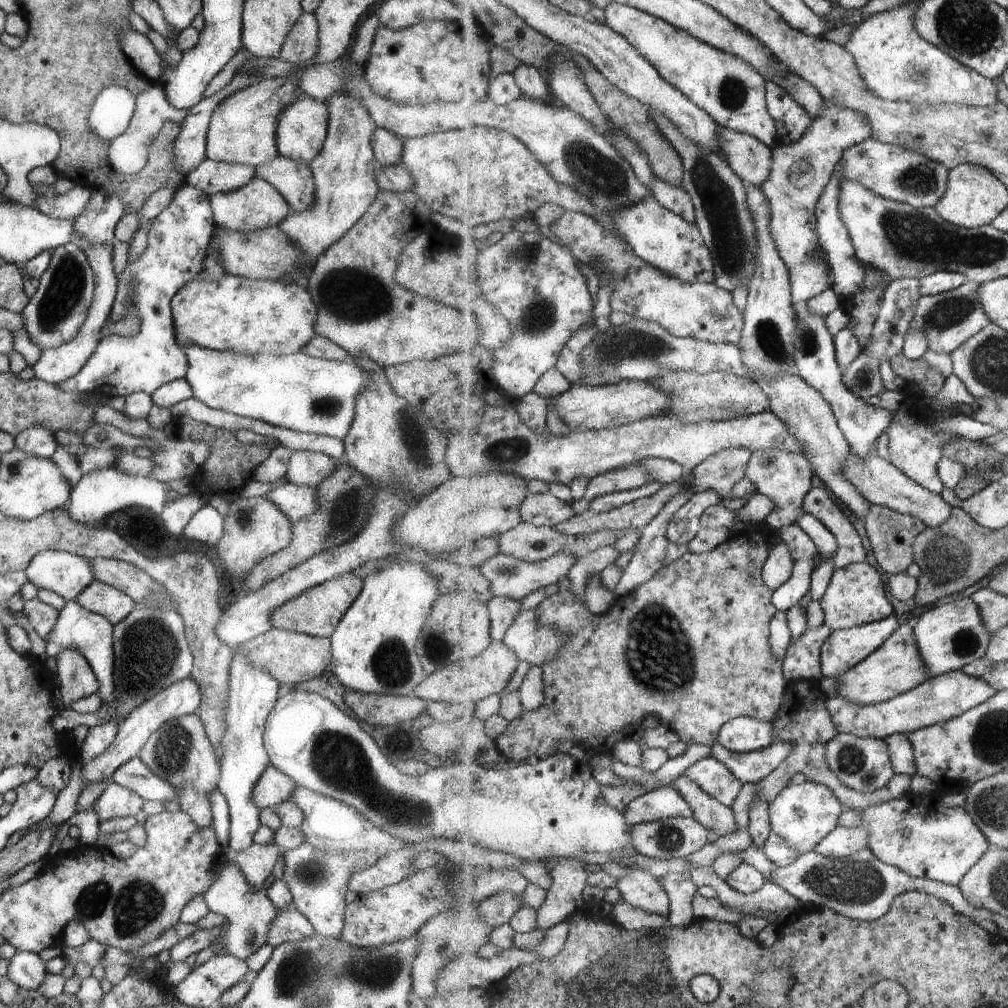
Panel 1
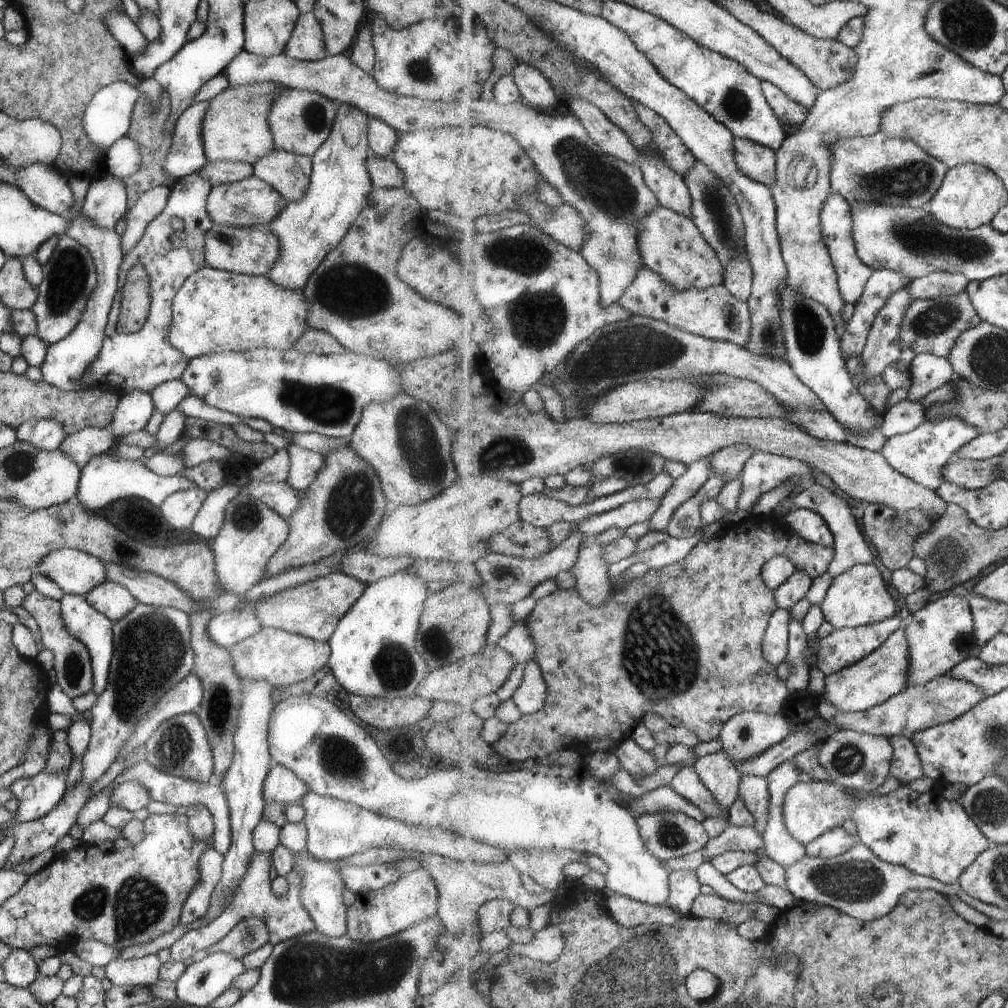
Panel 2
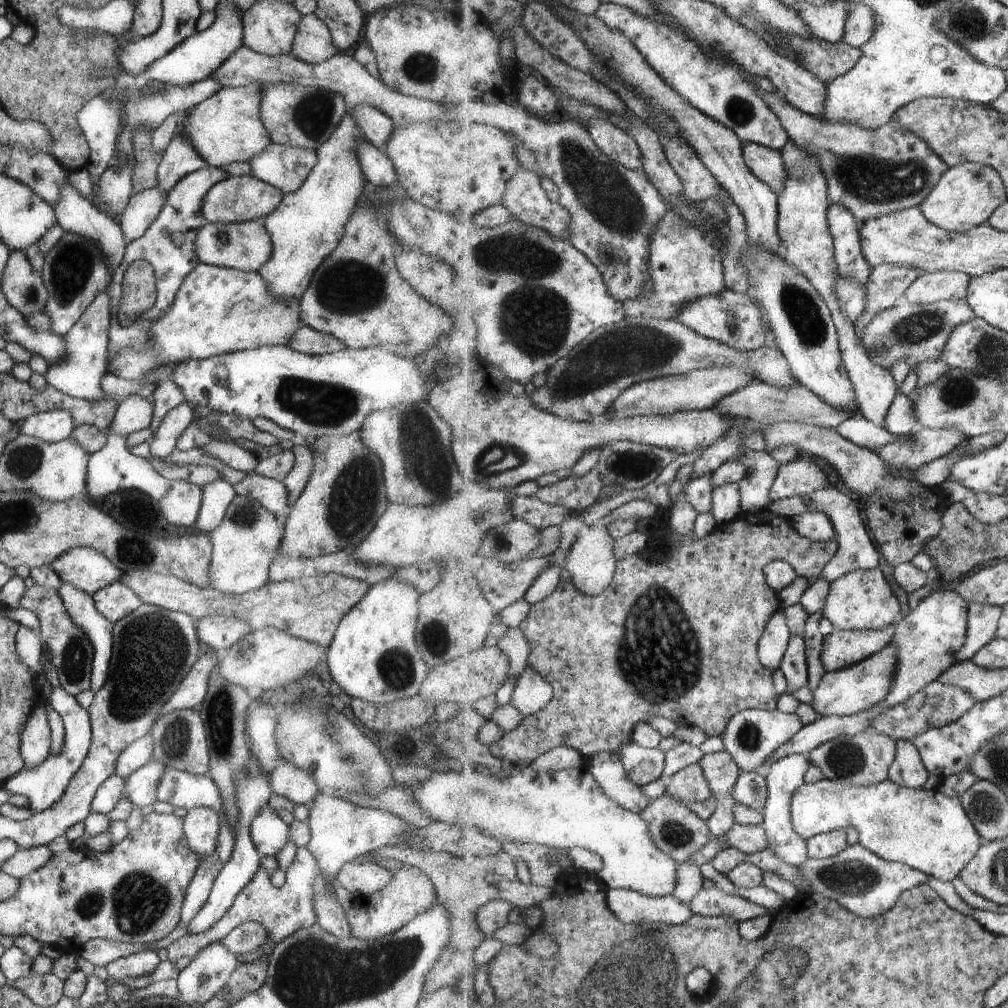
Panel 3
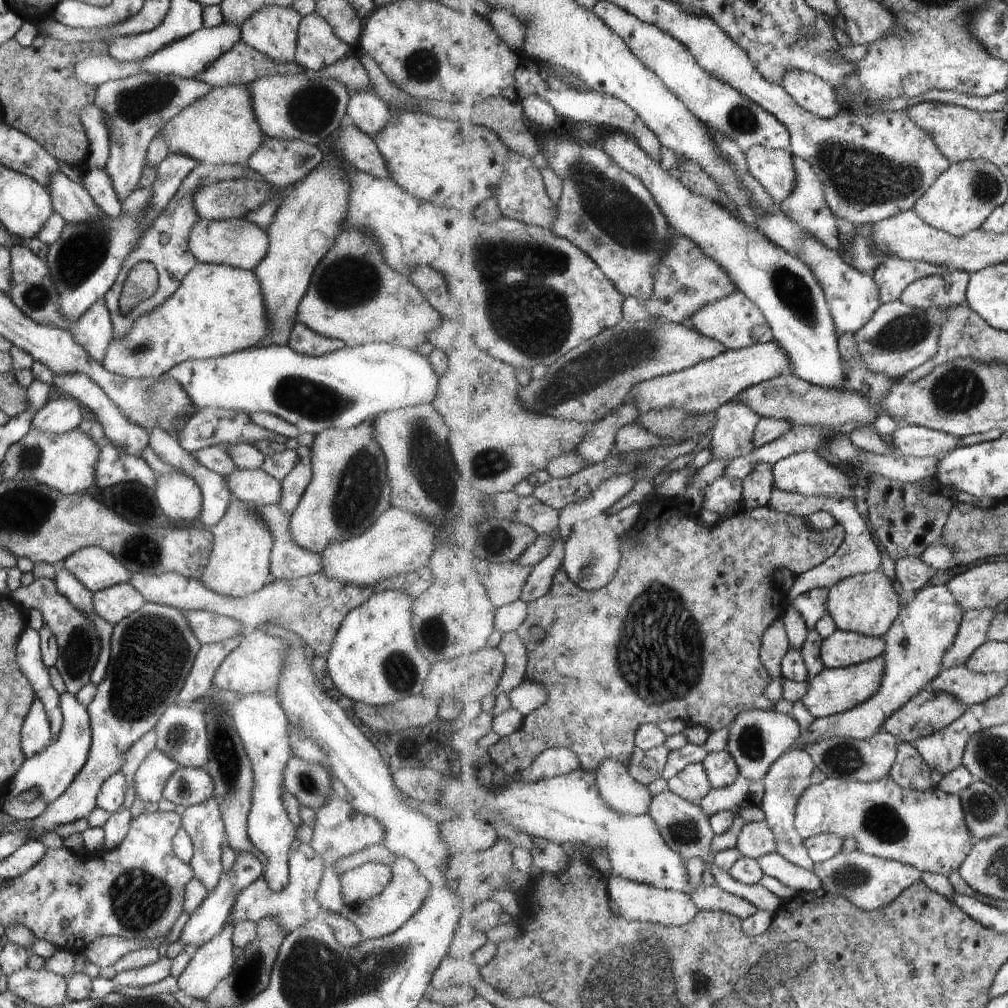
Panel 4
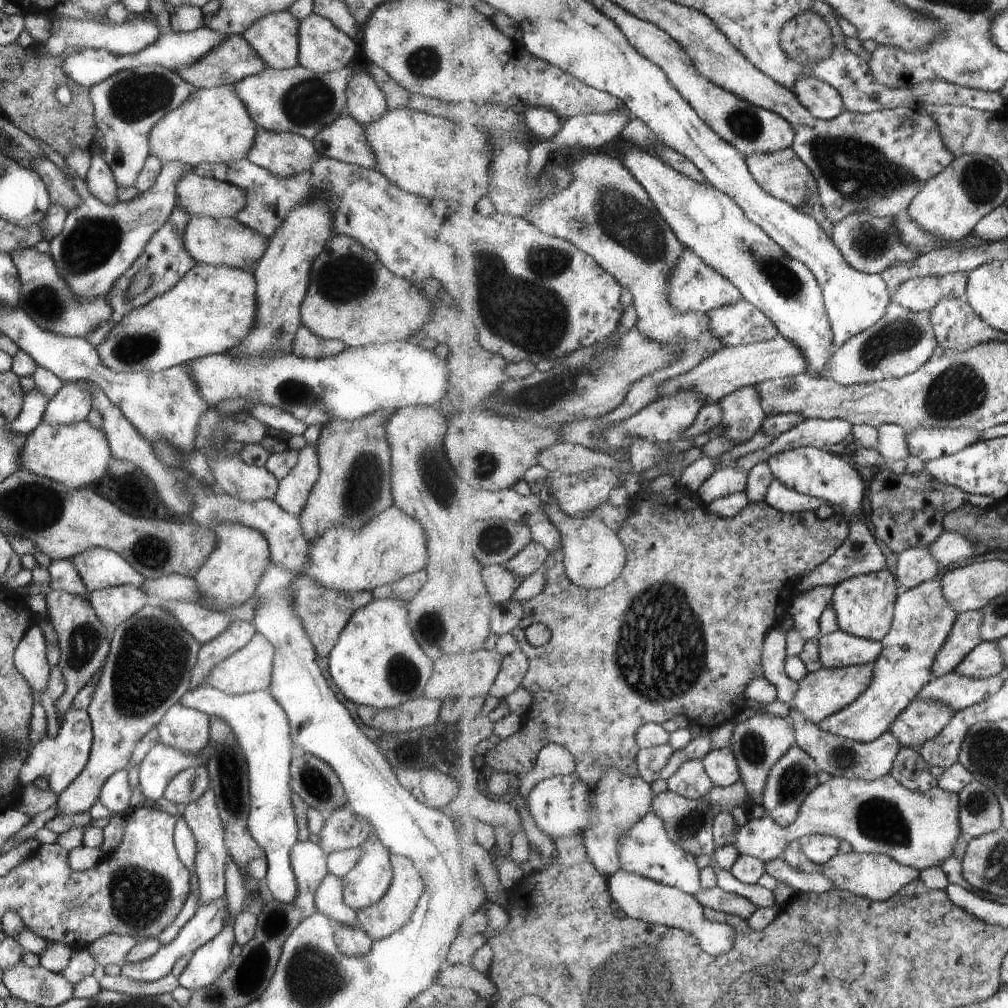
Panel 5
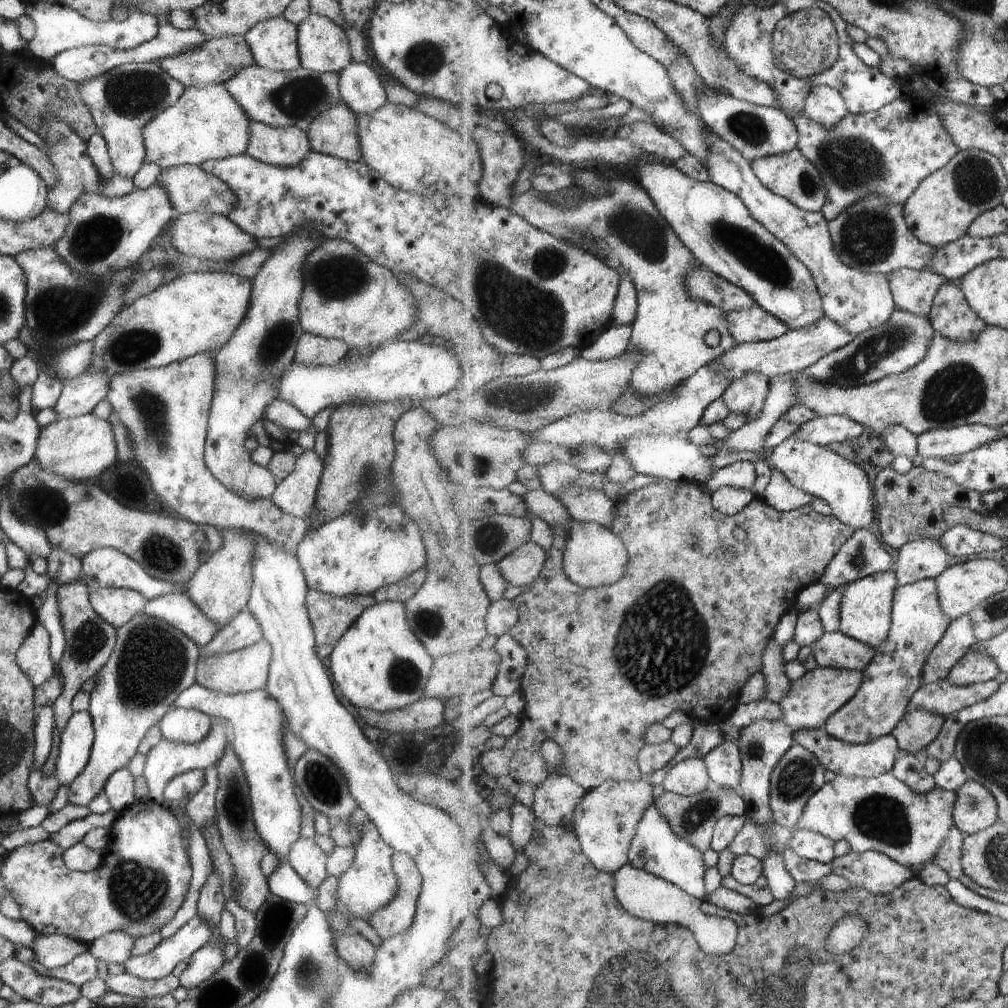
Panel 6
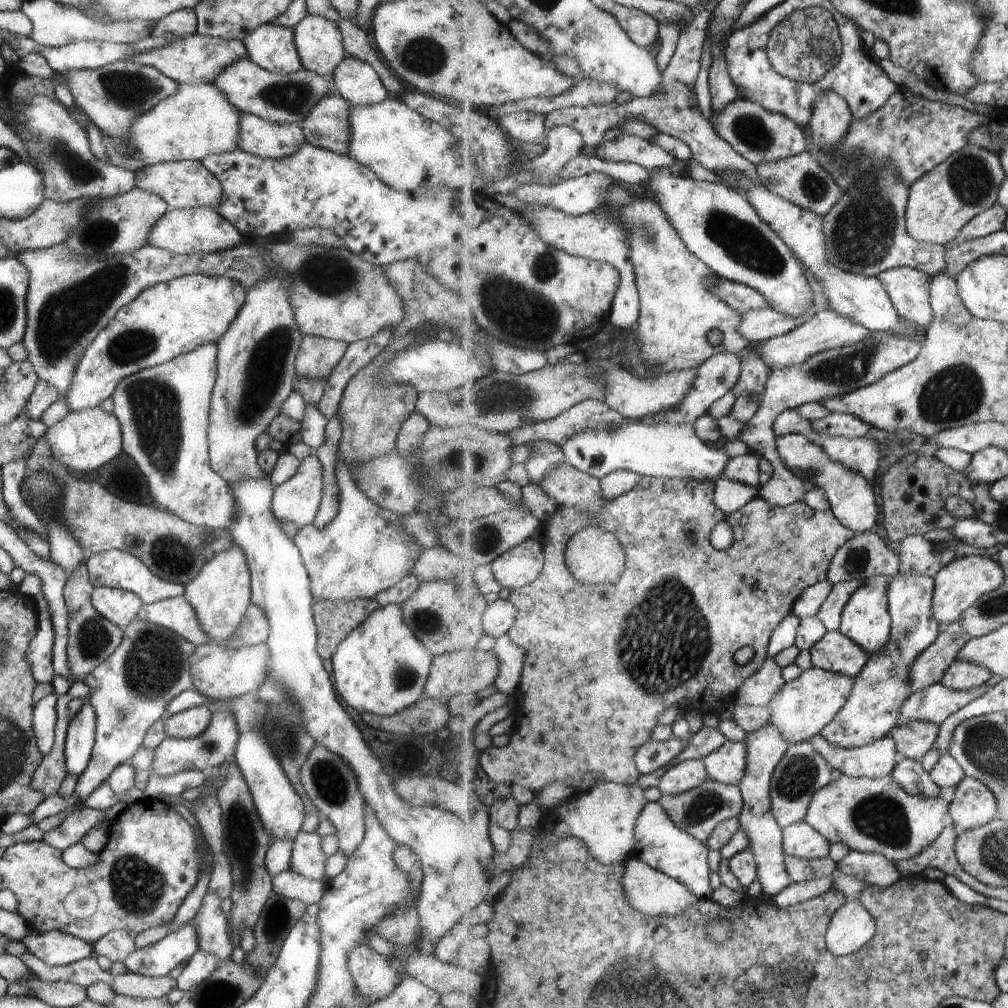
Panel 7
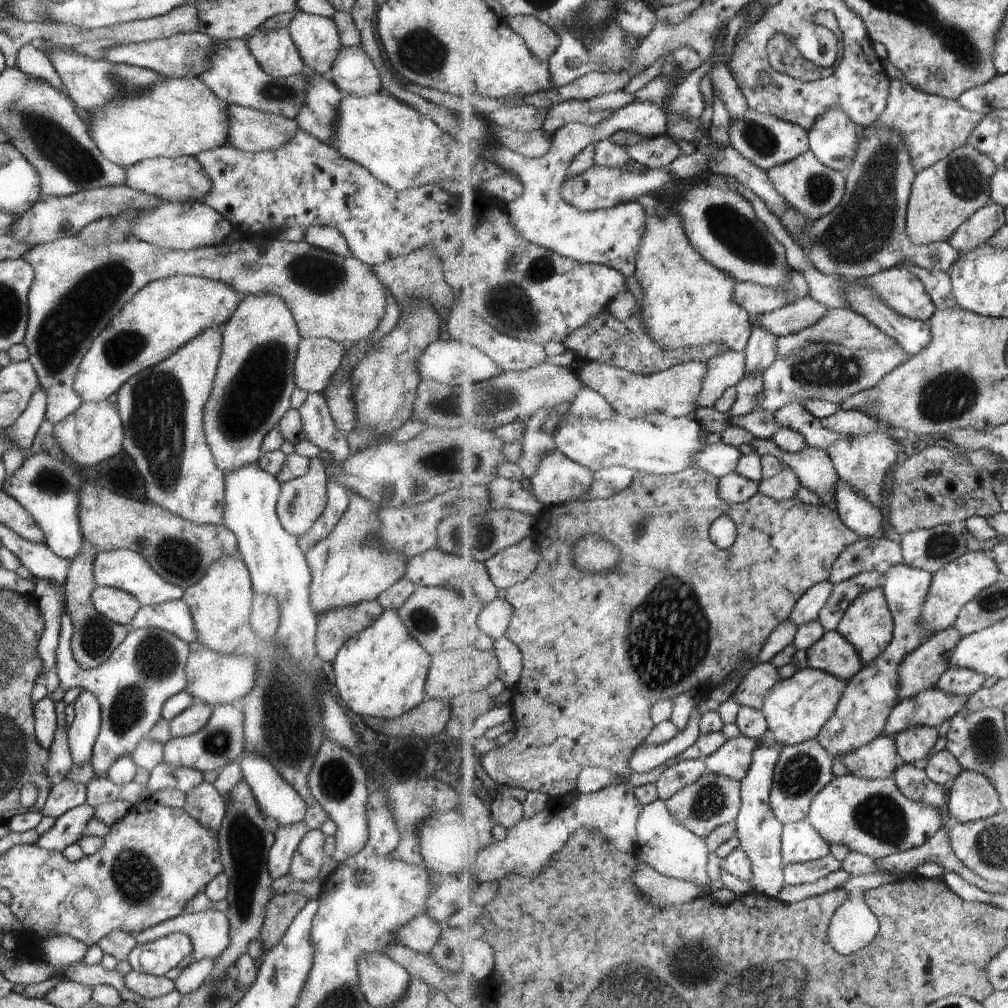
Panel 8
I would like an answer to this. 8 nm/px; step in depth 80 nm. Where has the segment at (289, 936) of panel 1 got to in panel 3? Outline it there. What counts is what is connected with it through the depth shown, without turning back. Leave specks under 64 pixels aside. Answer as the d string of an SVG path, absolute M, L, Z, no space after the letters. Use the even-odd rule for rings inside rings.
M305 847L298 848L292 862L286 868L285 880L280 887L274 887L270 883L267 872L262 867L239 889L232 900L231 906L216 920L207 930L198 933L186 933L168 944L167 960L175 963L181 956L193 958L204 946L216 943L238 924L255 921L262 924L268 931L268 938L275 944L289 936L297 929L311 926L316 921L314 915L314 899L312 896L318 886L317 876L320 870L313 856L307 852Z

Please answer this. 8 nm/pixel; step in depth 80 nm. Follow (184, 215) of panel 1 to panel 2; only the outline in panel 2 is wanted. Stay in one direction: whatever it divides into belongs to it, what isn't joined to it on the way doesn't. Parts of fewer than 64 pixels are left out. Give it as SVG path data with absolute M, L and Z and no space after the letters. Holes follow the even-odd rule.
M197 173L177 179L170 186L163 210L147 224L137 244L122 256L118 266L115 296L104 328L105 338L97 356L84 372L84 382L89 387L115 391L118 395L125 394L123 389L150 393L158 384L180 378L188 360L182 352L169 344L166 336L172 319L173 295L192 272L205 265L203 235L213 226L206 211L206 198L211 187L210 182ZM133 265L141 265L147 273L150 304L140 329L123 334L116 330L116 322L122 286L127 271Z

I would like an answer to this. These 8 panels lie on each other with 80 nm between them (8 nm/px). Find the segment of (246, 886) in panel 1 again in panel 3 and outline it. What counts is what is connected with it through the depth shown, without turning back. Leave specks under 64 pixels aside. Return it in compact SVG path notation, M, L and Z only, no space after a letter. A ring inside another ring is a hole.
M247 921L230 930L220 942L234 955L259 948L266 940L267 930L258 922Z

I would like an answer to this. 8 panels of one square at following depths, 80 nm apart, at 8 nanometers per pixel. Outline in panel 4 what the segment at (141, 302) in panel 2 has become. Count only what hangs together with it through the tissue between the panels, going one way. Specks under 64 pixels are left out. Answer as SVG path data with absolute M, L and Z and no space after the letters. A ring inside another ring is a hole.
M139 261L129 266L118 298L119 312L126 315L137 303L153 296L157 285L155 267L149 261Z

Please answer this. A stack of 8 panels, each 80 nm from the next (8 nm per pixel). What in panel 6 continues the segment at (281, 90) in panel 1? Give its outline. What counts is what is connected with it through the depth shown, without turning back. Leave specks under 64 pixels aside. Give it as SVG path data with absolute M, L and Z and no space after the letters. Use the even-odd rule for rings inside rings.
M223 83L203 87L185 87L177 100L150 118L140 130L144 144L143 163L152 162L161 169L175 165L195 165L209 159L224 159L244 154L249 138L249 118L235 99L225 90Z

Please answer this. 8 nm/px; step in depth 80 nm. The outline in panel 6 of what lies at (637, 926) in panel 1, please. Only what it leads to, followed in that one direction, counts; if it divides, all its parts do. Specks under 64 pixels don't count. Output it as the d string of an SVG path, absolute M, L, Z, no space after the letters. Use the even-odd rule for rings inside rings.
M631 863L622 866L614 875L615 894L623 908L633 916L646 921L656 922L661 926L672 924L688 928L696 936L701 948L709 954L725 956L736 949L738 943L738 924L731 918L721 918L704 914L703 900L685 892L683 888L638 869Z

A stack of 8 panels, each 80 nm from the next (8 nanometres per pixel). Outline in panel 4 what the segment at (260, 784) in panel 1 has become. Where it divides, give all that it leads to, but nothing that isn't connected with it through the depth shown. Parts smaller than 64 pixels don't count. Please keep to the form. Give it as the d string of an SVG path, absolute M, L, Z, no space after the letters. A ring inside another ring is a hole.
M289 757L282 772L282 788L293 795L301 807L316 811L327 797L335 794L330 789L333 778L320 764Z

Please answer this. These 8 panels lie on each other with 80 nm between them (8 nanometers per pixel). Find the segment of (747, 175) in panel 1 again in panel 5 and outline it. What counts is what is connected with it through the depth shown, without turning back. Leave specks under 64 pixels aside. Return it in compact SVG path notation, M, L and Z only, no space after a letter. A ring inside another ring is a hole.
M793 147L774 153L756 152L746 157L749 170L754 179L771 195L779 200L800 208L808 203L808 200L820 194L818 182L809 170L809 167L801 160Z

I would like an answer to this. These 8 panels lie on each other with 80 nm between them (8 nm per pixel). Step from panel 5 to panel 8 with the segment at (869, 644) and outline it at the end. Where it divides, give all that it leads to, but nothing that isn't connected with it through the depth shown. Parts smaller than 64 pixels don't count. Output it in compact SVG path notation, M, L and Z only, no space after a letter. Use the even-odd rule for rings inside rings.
M837 630L827 631L808 651L810 666L850 681L865 666L857 649Z

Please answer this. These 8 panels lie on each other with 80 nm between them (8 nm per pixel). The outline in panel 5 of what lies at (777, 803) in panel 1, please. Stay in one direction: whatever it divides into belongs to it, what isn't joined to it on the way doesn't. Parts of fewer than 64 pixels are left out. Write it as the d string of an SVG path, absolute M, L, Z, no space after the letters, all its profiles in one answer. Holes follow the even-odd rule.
M891 773L874 781L843 776L832 777L817 785L801 805L800 815L791 826L780 827L769 816L748 821L738 832L733 849L741 855L758 858L766 864L770 860L782 858L782 854L793 849L800 838L827 835L850 842L857 852L887 855L902 865L924 871L942 867L947 863L956 852L962 834L964 830L960 821L960 796L957 793L947 792L939 786L927 792L914 791L902 785Z

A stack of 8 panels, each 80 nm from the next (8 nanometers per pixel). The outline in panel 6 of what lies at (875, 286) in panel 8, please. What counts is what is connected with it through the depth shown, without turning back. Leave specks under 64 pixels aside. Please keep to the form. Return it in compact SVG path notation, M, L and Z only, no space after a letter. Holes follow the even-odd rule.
M900 269L888 276L894 301L900 309L925 315L932 311L934 300L942 285L950 280L927 269Z

